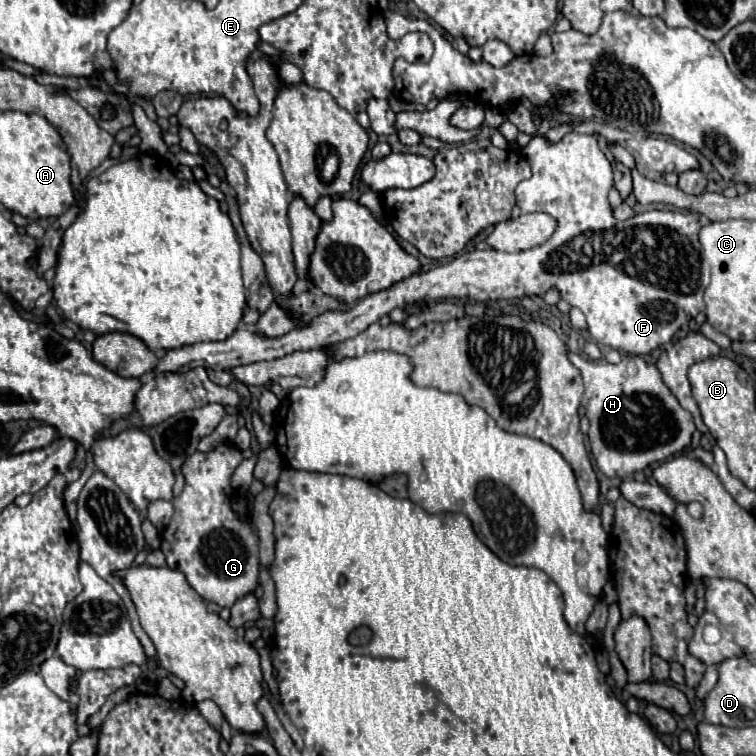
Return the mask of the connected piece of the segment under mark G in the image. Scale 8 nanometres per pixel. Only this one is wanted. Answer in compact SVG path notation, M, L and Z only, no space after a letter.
M218 446L210 452L194 452L184 464L182 474L186 480L186 486L178 498L172 500L174 504L174 516L170 524L162 532L162 552L166 556L166 562L170 568L180 570L186 574L188 584L208 602L216 602L222 608L230 608L238 598L254 592L258 586L258 536L248 522L240 522L232 508L232 488L230 488L230 476L242 462L242 454L234 446Z

